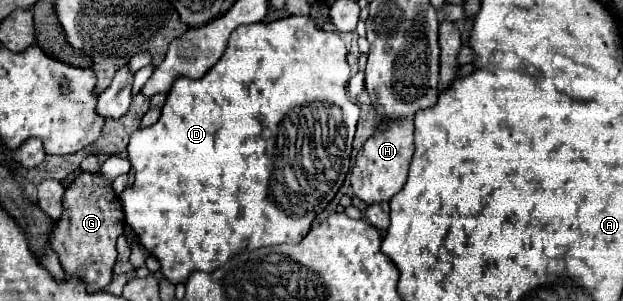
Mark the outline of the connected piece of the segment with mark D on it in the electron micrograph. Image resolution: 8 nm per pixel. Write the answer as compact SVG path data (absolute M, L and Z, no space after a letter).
M284 17L270 23L262 21L262 23L238 27L232 33L228 49L222 55L222 59L202 79L180 77L172 85L172 91L168 95L166 105L162 107L162 117L158 119L158 123L152 127L142 127L130 137L128 159L136 169L136 179L120 195L126 223L134 229L134 233L138 235L146 251L160 261L162 265L160 271L164 279L172 281L174 285L186 283L192 271L212 273L233 255L244 250L253 251L268 245L280 245L280 243L300 243L306 237L312 221L316 219L318 213L322 213L328 207L328 203L334 199L334 195L342 187L344 177L348 173L352 139L354 139L354 131L360 115L358 103L346 91L348 79L350 79L350 67L346 63L346 47L336 33L316 29L312 17Z

